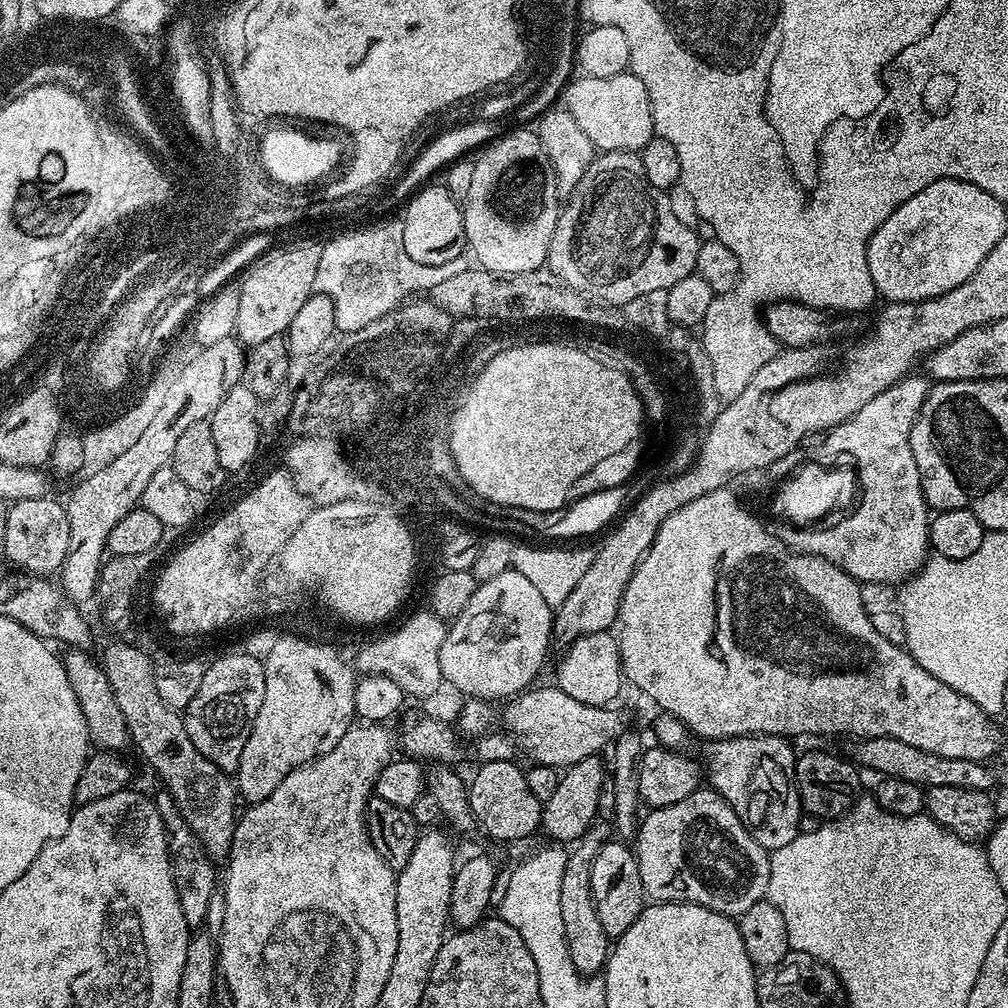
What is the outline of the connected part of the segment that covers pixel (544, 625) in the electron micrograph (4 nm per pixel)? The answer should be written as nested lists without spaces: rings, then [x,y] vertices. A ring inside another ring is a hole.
[[[508,571],[477,583],[474,598],[466,605],[466,610],[458,614],[456,620],[447,625],[448,633],[442,644],[440,665],[447,683],[452,683],[463,695],[489,702],[507,701],[537,683],[536,675],[544,668],[544,659],[548,656],[548,644],[552,639],[552,617],[554,610],[546,606],[540,591],[522,574]]]

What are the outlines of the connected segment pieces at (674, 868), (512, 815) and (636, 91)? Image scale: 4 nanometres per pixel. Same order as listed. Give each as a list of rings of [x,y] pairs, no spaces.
[[[710,786],[697,788],[690,798],[682,798],[674,806],[654,808],[647,814],[639,821],[634,851],[642,886],[653,901],[697,904],[739,918],[767,897],[769,853],[754,842],[730,802]]]
[[[480,772],[468,784],[468,806],[477,825],[480,824],[496,840],[524,840],[532,831],[541,827],[540,814],[542,805],[538,798],[534,798],[530,786],[526,782],[524,772]]]
[[[631,70],[614,78],[594,78],[583,74],[572,78],[562,93],[562,106],[600,152],[639,152],[654,135],[650,94]]]

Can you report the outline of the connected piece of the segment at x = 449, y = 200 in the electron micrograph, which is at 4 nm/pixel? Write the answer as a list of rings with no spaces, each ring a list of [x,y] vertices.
[[[421,187],[403,205],[402,217],[405,226],[402,229],[402,242],[406,246],[406,254],[410,254],[414,262],[422,262],[422,266],[442,268],[451,265],[451,260],[458,259],[463,252],[466,252],[464,213],[461,205],[450,195],[447,188],[428,187]]]

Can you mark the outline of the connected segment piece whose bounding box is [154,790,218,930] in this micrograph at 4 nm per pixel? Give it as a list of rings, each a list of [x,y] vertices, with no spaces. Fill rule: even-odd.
[[[160,790],[160,793],[155,793],[154,799],[158,814],[168,832],[168,853],[172,859],[172,877],[178,890],[178,902],[182,902],[182,918],[186,918],[189,929],[196,930],[205,923],[210,896],[218,887],[217,867],[200,845],[200,840],[190,830],[186,818],[182,818],[172,795],[166,790]]]

